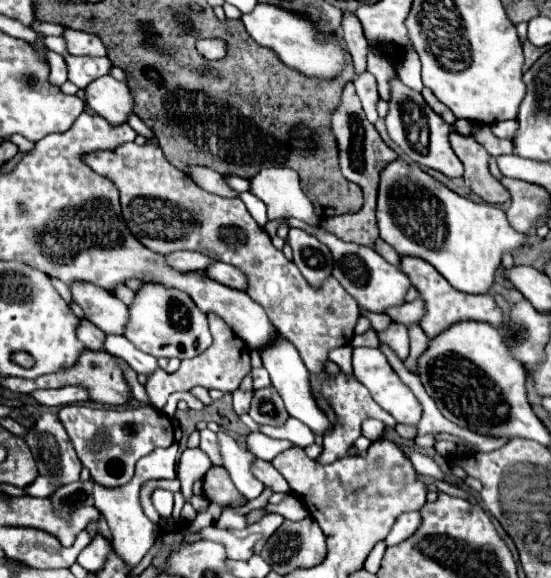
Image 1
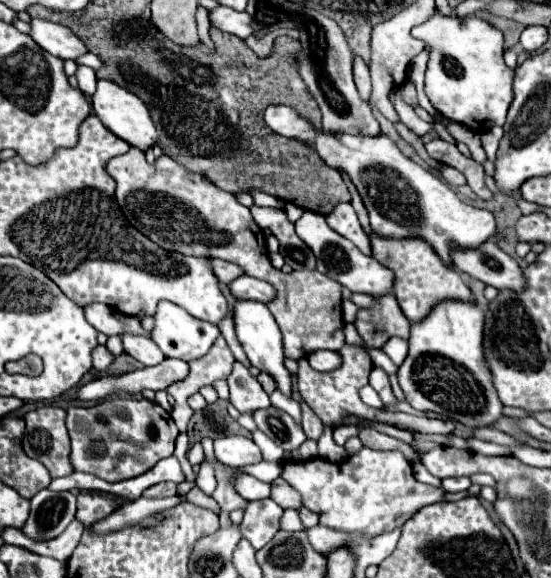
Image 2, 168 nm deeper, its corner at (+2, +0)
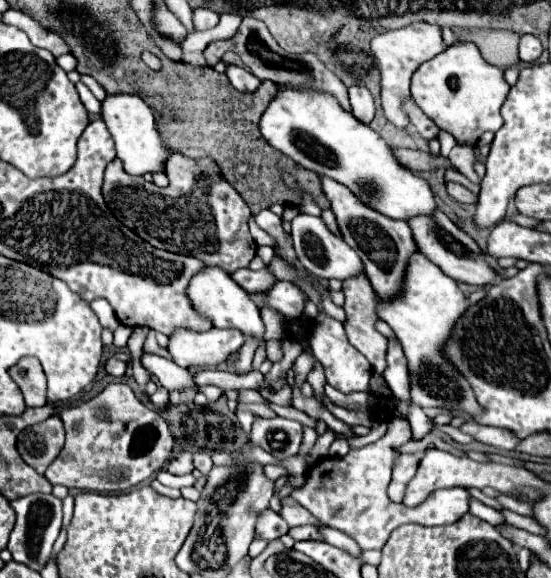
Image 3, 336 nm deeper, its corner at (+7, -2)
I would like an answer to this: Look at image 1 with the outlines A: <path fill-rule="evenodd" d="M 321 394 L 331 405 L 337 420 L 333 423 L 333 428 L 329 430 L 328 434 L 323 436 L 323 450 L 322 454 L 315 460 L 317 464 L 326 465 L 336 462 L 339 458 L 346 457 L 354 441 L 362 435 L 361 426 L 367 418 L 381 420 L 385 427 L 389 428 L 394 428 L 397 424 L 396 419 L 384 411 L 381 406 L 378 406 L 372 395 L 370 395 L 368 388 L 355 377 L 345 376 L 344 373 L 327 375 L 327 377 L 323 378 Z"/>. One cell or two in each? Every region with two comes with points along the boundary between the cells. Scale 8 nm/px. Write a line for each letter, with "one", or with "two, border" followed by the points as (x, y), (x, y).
A: one

